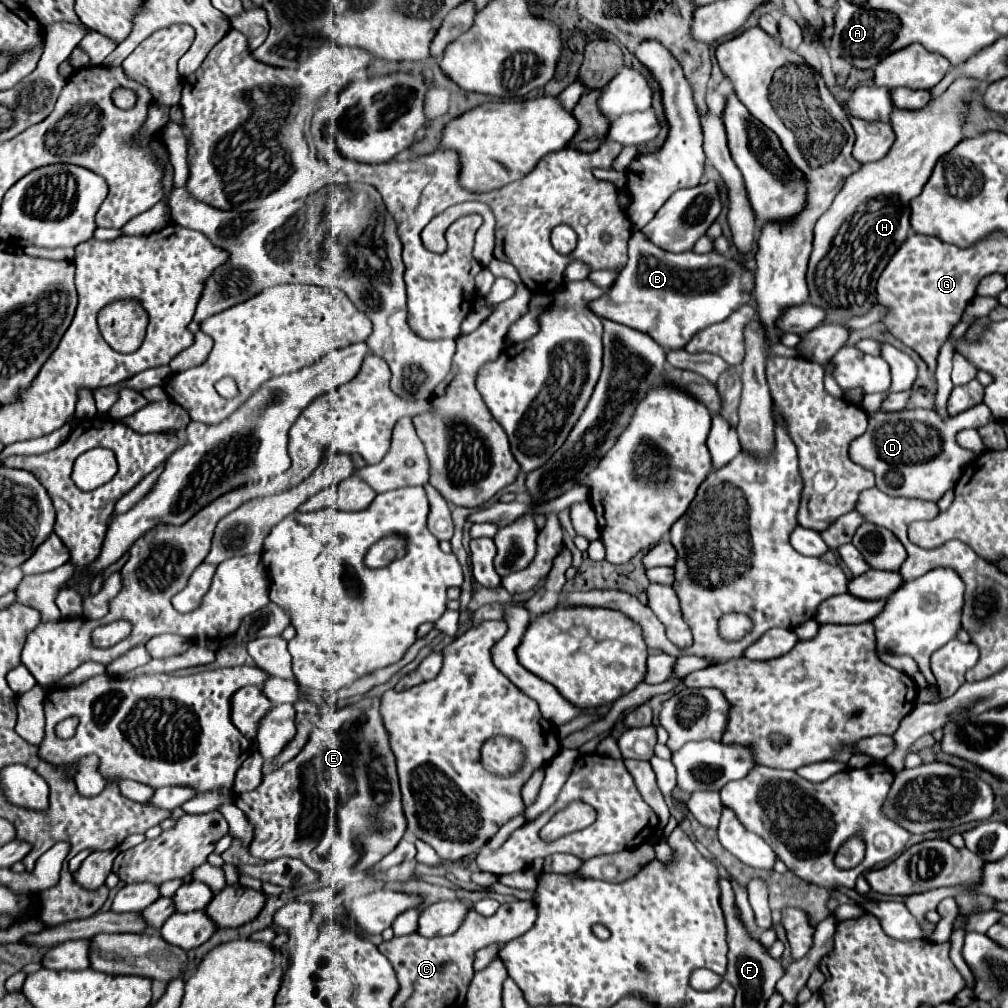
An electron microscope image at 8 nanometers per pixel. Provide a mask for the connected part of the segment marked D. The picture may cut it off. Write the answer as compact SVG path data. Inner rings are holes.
M985 404L969 408L957 416L941 420L935 410L903 410L903 412L869 412L869 428L863 436L855 438L849 446L849 456L853 462L861 464L863 468L871 470L877 478L877 488L891 496L903 498L919 498L919 500L933 500L937 502L949 488L957 484L961 478L963 468L975 459L972 451L959 448L955 442L955 434L963 428L979 428L993 422L993 416Z

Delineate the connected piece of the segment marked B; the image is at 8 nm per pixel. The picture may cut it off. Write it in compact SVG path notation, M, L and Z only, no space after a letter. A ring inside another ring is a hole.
M635 230L629 240L627 266L617 274L615 284L601 298L593 300L589 304L589 308L601 318L609 318L609 320L625 324L629 328L635 328L643 334L649 334L665 350L677 350L677 348L683 348L695 332L715 324L715 322L725 320L741 304L747 304L751 298L751 292L753 292L751 276L753 274L737 260L723 258L715 252L709 252L709 254L696 254L693 251L665 252L665 250L653 246L639 230Z

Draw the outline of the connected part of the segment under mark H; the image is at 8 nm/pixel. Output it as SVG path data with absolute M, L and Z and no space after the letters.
M971 78L955 80L939 98L933 100L933 106L921 110L893 110L891 126L895 130L895 144L891 152L879 162L863 164L859 172L855 172L843 186L843 190L835 196L829 210L815 224L813 252L809 258L807 284L809 284L809 302L815 306L823 306L827 302L827 314L831 318L847 320L851 316L867 314L875 304L875 286L889 258L897 252L909 232L909 202L919 196L925 182L931 176L931 170L939 156L949 152L957 142L963 140L963 118L965 118L965 102L969 100L971 90L977 84Z

